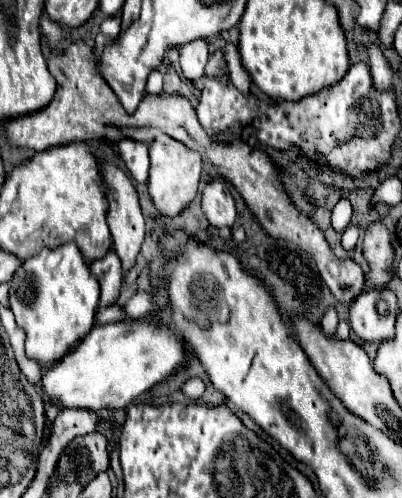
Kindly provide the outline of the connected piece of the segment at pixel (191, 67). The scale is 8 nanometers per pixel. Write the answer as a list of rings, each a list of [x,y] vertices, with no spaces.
[[[198,38],[198,40],[186,42],[178,46],[178,52],[180,52],[180,68],[182,68],[184,78],[196,82],[204,74],[204,66],[210,56],[206,40]]]

